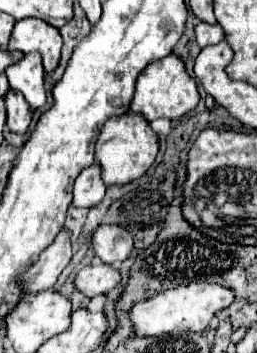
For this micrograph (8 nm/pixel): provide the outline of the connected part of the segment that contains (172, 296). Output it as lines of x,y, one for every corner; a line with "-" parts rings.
189,283
189,285
177,285
173,289
161,291
155,297
149,297
145,301
135,303
129,309
129,321
133,325
135,337
159,337
163,333
183,333
183,331
203,331
211,317
229,307
233,301
233,291
221,285
213,283

